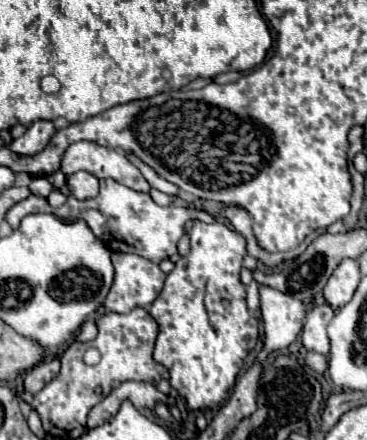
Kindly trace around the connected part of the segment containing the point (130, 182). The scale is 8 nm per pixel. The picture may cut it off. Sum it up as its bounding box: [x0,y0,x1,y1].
[60,142,150,192]

